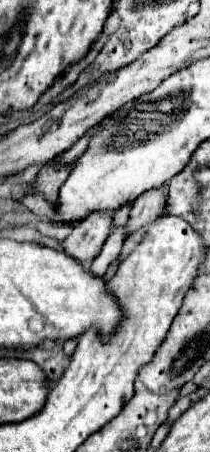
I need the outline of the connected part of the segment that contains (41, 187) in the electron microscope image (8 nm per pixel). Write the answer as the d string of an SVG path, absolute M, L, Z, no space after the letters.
M46 163L46 165L40 169L38 177L36 177L34 193L36 193L36 191L44 193L44 197L46 197L52 205L56 205L56 201L58 201L58 199L56 199L58 189L60 189L62 181L66 181L70 169L72 169L72 165L66 165L66 167L54 167L52 163Z

